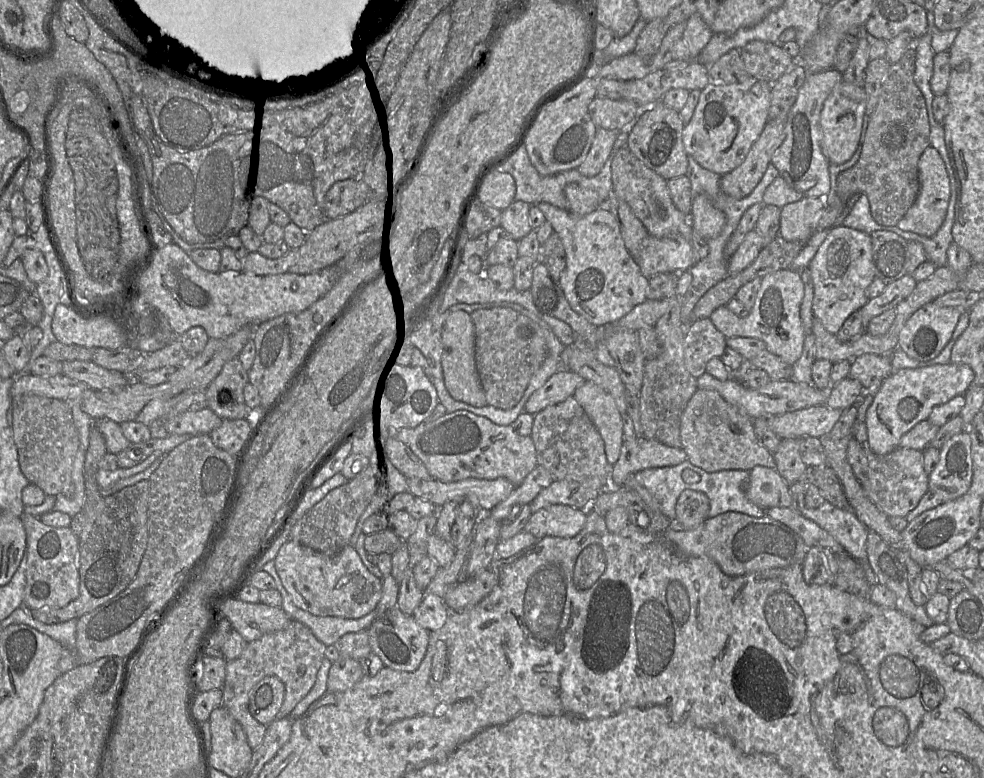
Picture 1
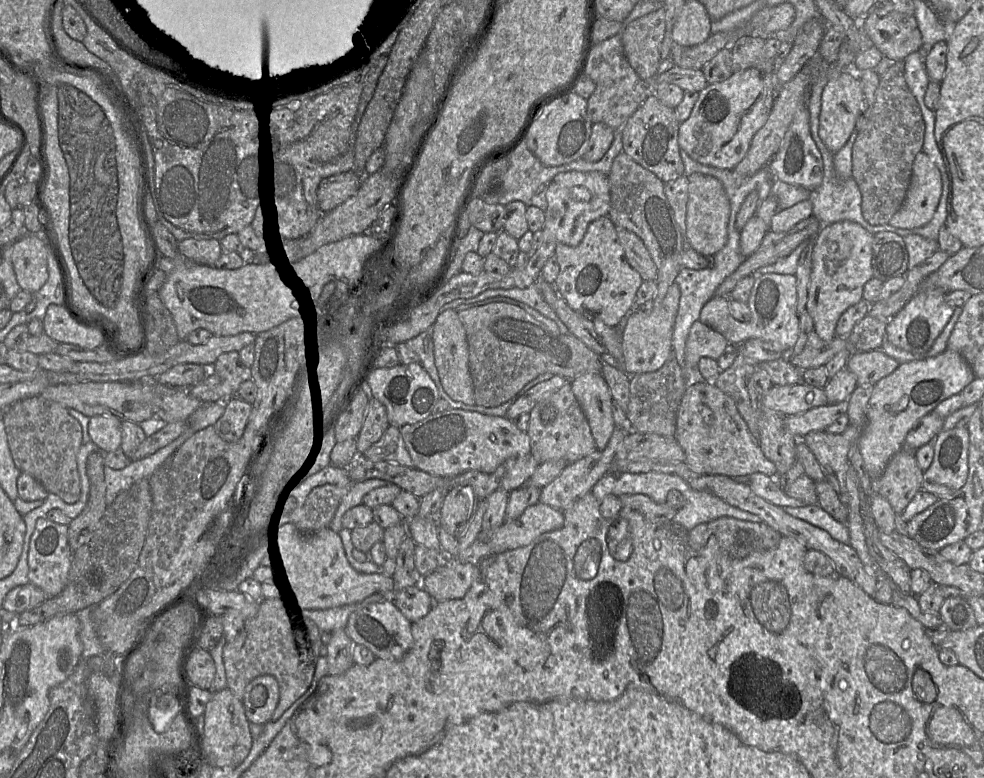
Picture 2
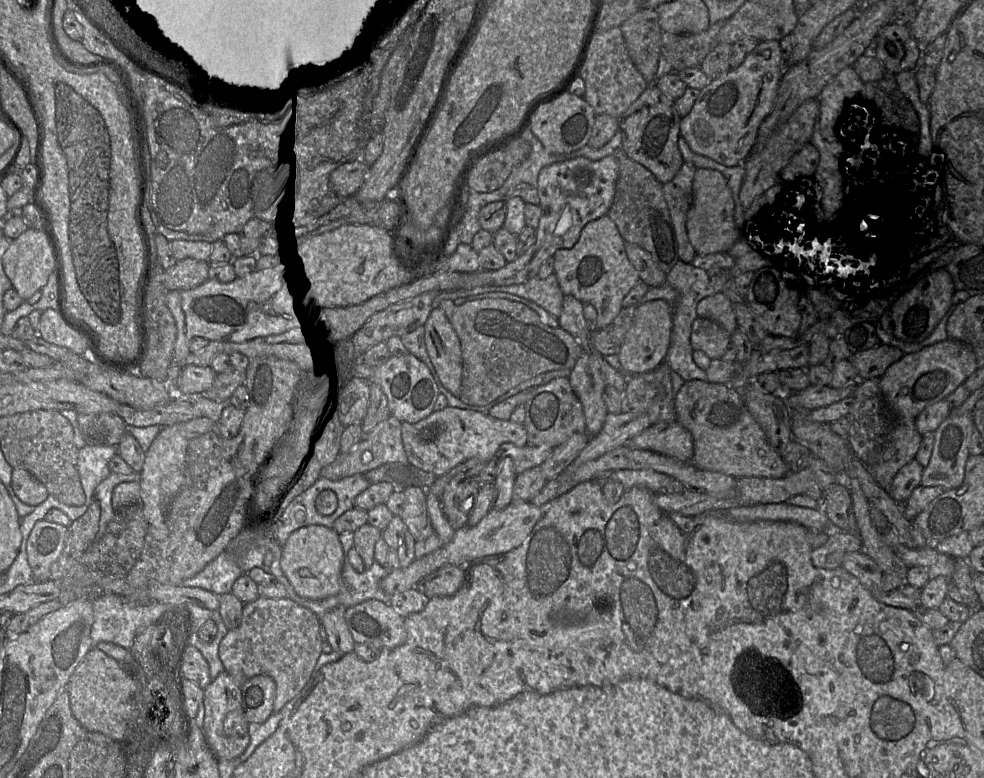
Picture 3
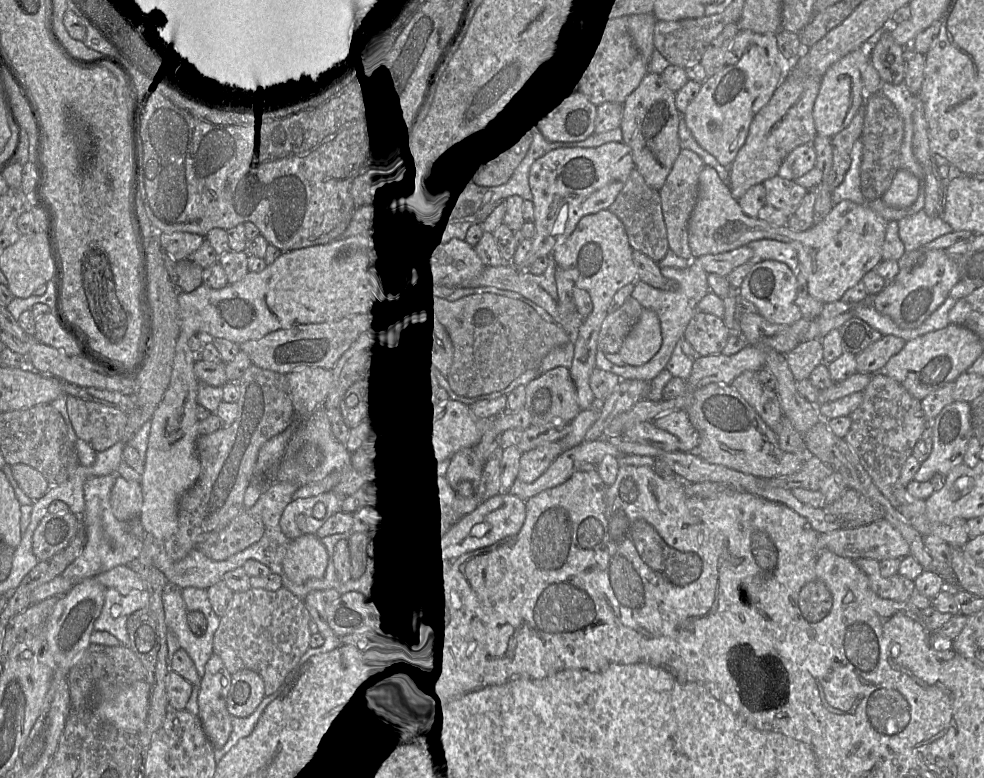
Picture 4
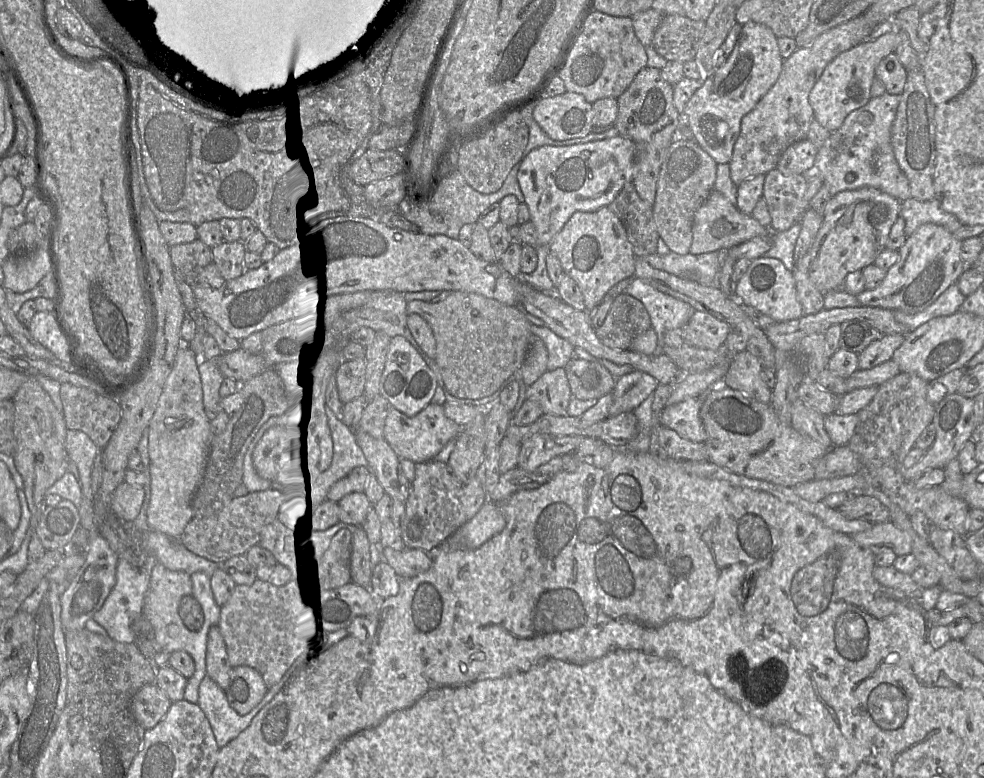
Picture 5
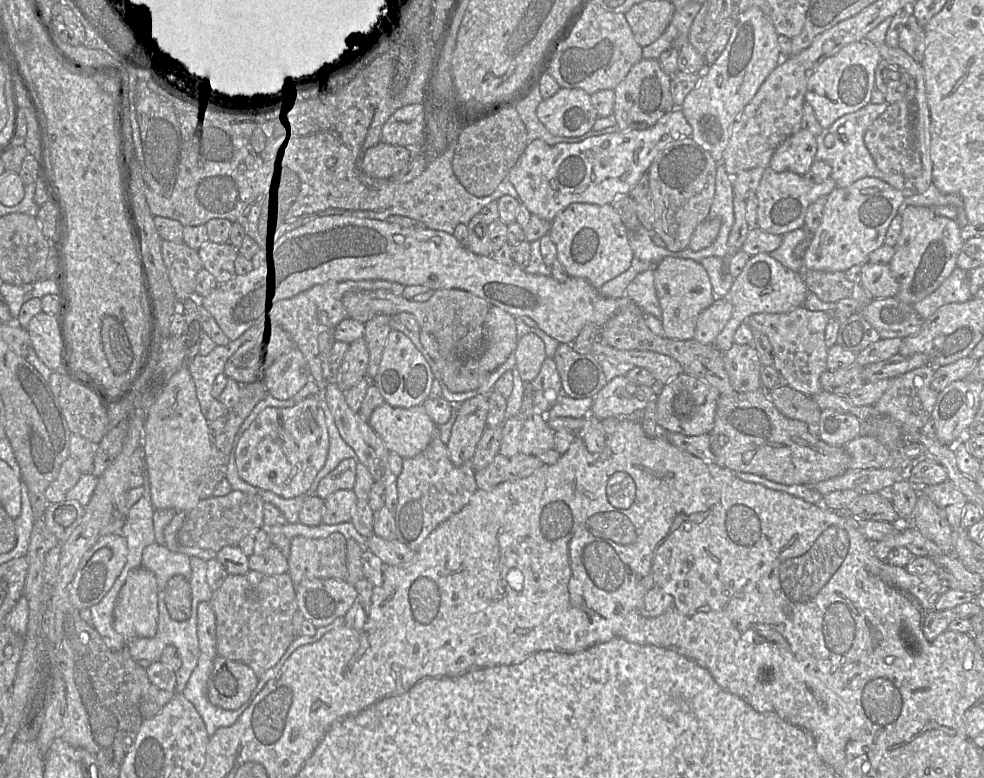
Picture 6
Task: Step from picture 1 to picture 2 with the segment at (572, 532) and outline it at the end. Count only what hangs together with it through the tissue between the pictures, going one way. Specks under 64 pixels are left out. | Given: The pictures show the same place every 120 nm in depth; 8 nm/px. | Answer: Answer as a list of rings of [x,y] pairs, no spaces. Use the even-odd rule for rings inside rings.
[[[538,502],[514,520],[505,521],[487,540],[487,544],[515,549],[530,544],[540,535],[560,529],[565,518],[562,510]]]

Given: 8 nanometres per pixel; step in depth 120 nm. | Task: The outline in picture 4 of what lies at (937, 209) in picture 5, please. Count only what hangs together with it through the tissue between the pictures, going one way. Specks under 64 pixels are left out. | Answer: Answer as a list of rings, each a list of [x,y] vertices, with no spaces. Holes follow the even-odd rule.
[[[925,209],[898,221],[899,236],[906,252],[919,249],[938,237],[949,234],[953,228],[940,216],[929,216]]]

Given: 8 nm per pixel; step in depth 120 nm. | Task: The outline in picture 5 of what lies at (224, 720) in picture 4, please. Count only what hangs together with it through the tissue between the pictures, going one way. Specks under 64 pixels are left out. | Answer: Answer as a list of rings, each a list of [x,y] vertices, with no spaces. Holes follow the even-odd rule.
[[[212,626],[209,629],[205,661],[207,675],[225,692],[229,686],[231,666],[218,626]]]

